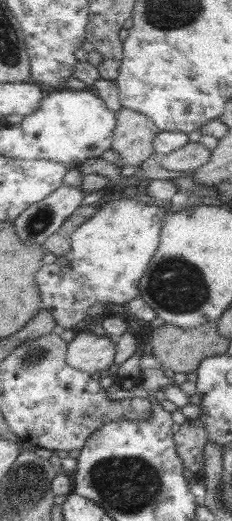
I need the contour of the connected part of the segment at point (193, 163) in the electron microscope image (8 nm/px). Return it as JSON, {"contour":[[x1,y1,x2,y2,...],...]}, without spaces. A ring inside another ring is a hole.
{"contour":[[188,142,182,149,160,156,160,165,170,171,198,170,211,160,214,151,198,142]]}

